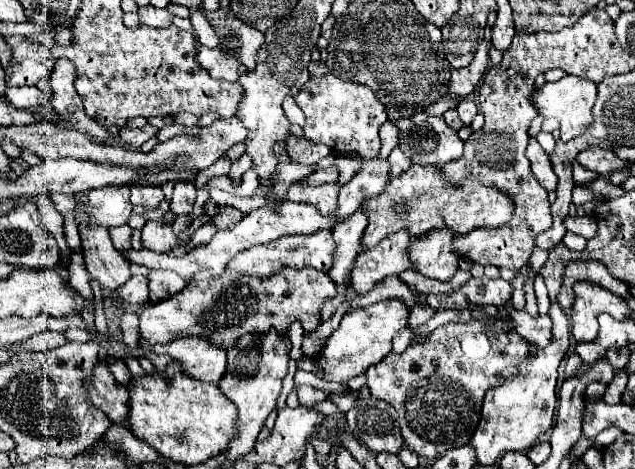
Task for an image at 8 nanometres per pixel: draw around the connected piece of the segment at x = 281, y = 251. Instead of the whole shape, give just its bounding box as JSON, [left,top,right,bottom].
[227,231,335,279]

